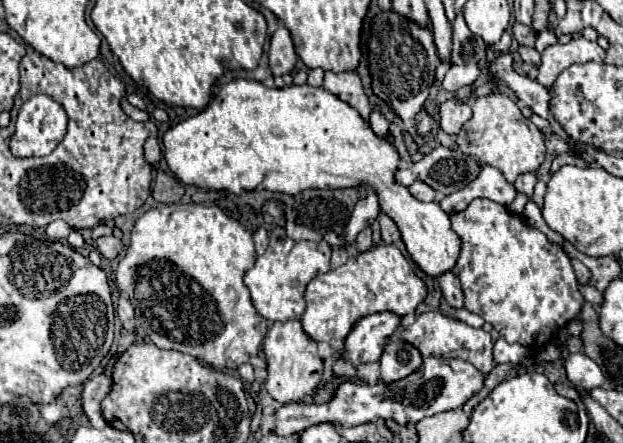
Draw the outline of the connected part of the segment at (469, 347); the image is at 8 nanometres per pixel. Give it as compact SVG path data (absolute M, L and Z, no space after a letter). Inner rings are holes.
M425 312L417 316L417 320L399 338L413 344L421 352L423 358L433 356L433 354L437 358L461 358L465 362L471 362L483 374L491 372L491 368L495 366L493 356L491 356L491 348L493 348L491 336L481 328L471 328L469 324L461 320L453 320L441 312Z

